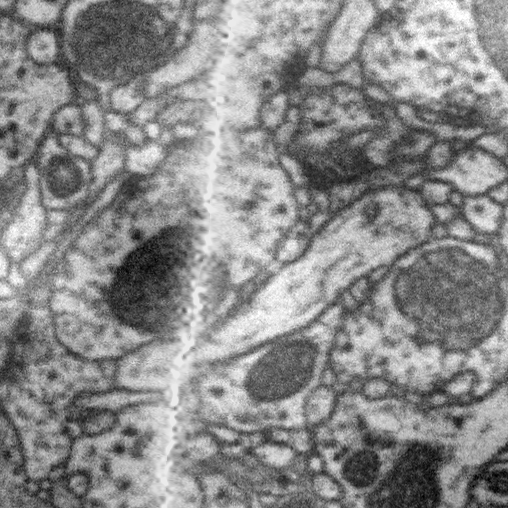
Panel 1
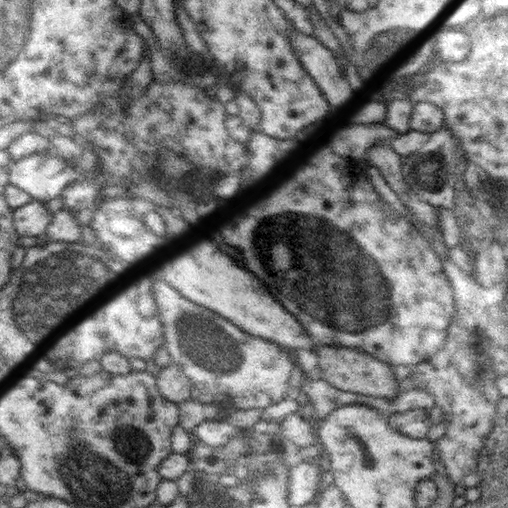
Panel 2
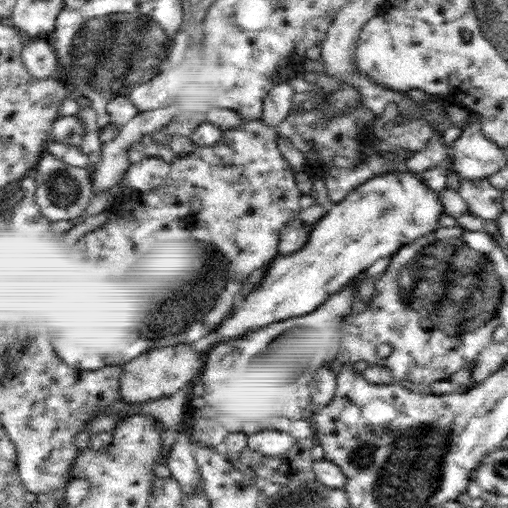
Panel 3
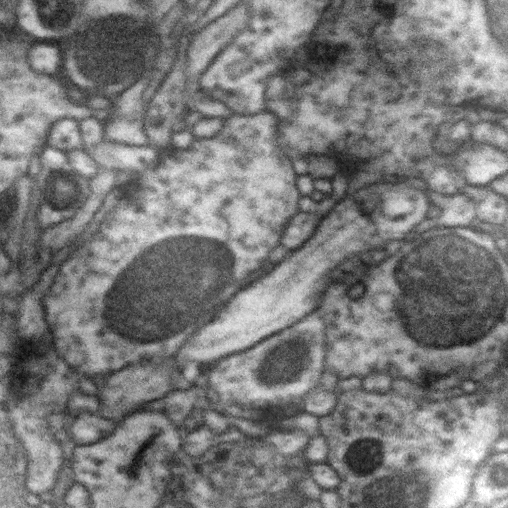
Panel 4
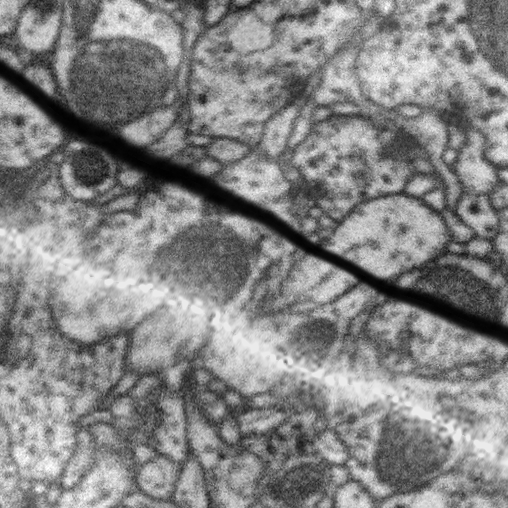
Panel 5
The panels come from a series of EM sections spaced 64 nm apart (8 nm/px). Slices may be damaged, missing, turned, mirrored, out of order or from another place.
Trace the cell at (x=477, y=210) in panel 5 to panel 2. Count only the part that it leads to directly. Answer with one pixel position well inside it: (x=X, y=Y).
(x=30, y=221)

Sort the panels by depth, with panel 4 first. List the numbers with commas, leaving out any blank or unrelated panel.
4, 2, 1, 3, 5

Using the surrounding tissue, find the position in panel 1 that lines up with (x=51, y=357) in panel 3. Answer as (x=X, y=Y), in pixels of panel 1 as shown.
(x=53, y=346)

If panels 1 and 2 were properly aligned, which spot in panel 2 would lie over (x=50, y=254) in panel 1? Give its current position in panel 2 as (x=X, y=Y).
(x=448, y=253)

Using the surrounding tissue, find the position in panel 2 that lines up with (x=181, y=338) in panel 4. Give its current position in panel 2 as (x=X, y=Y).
(x=316, y=327)

